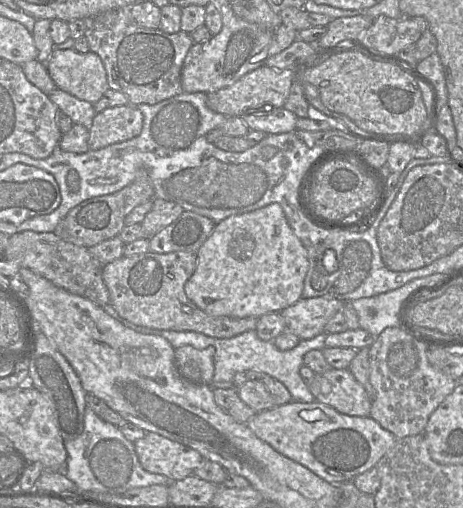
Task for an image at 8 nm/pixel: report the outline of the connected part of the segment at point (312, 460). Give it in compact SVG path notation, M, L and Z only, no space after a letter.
M293 400L256 413L246 424L259 439L269 444L277 452L300 463L333 485L352 482L357 475L375 467L398 440L370 416L359 417L342 414L318 401L304 403Z

